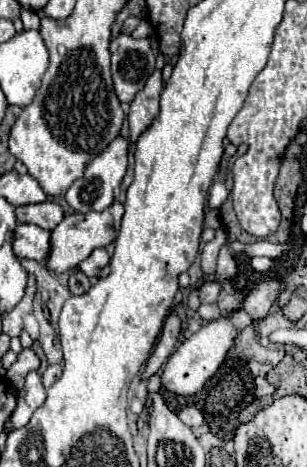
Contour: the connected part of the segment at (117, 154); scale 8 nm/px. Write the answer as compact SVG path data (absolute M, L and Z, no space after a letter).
M119 134L115 140L111 140L111 144L99 156L95 156L91 162L87 162L85 174L79 180L75 180L65 194L69 206L75 212L83 212L83 214L89 212L89 210L99 212L99 210L105 210L107 206L113 204L113 200L117 198L117 194L121 190L121 180L123 180L125 170L127 170L129 146L131 146L131 142Z

